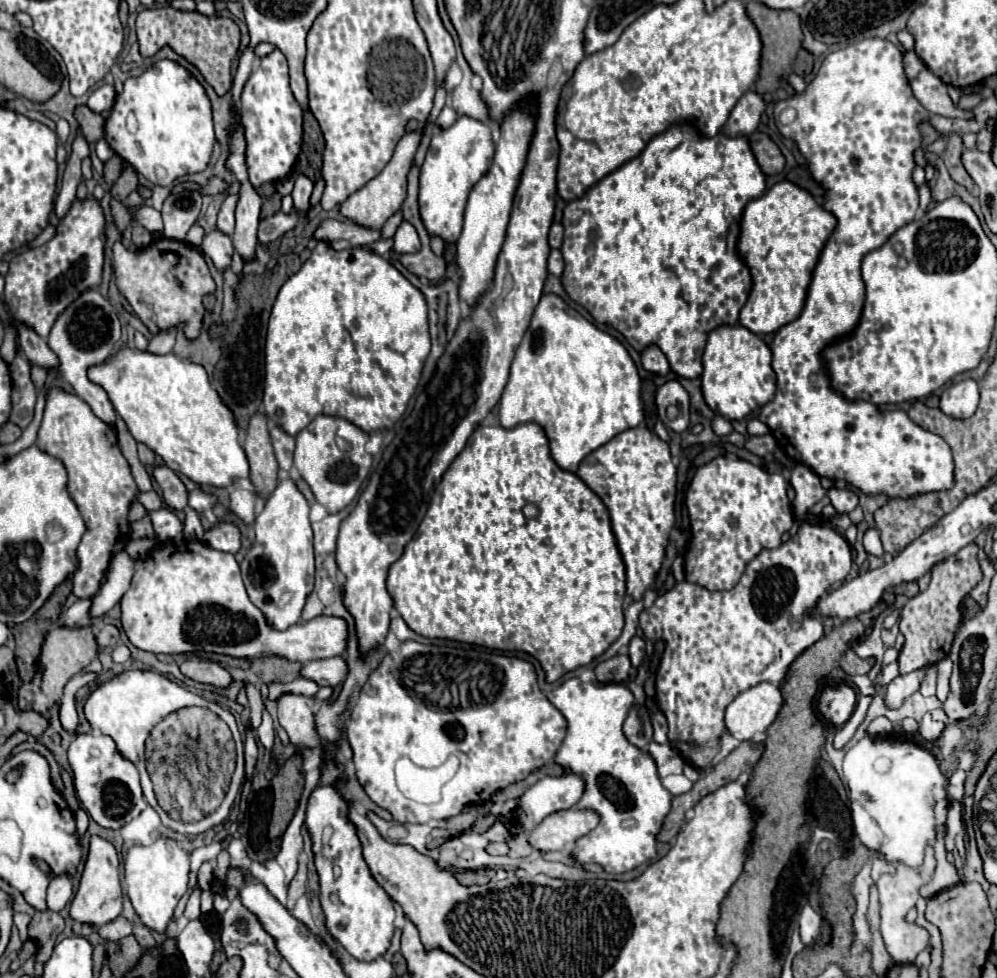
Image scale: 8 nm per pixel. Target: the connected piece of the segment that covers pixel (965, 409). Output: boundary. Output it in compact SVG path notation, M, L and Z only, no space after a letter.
M973 378L951 384L941 394L939 408L953 418L969 418L979 404L979 384Z

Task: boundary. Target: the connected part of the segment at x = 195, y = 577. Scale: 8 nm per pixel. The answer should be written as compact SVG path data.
M167 542L167 544L159 544L157 548L153 548L153 554L149 554L143 560L137 560L135 564L135 576L131 580L131 588L125 592L125 596L121 598L121 626L123 632L127 634L127 638L131 640L133 646L137 646L139 650L147 650L151 654L187 654L187 652L211 652L211 654L225 654L225 656L233 656L233 658L241 658L241 660L255 660L255 658L263 658L263 656L283 656L291 662L309 662L309 660L317 660L317 658L329 658L329 656L339 656L345 650L345 638L347 638L347 624L341 618L333 618L333 616L317 616L309 622L303 624L295 624L287 630L275 630L265 614L249 600L247 592L245 592L245 584L241 580L241 570L239 564L235 560L233 554L229 552L221 552L221 550L213 550L211 546L207 546L205 542L183 542L183 544L175 544L175 542Z

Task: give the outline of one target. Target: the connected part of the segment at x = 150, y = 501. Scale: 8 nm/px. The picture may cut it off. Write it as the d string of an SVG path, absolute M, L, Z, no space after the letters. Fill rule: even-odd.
M151 490L151 492L141 492L141 496L139 496L139 498L141 498L141 502L143 502L143 506L145 506L145 508L157 508L157 510L159 510L159 508L163 506L161 498L159 498L153 490Z

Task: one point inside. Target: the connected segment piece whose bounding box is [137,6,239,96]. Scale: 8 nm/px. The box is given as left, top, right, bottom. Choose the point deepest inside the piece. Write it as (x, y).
(210, 42)

